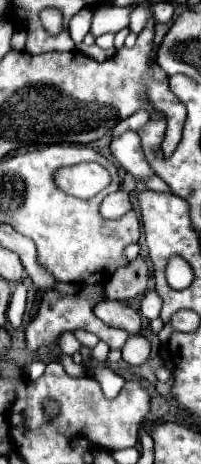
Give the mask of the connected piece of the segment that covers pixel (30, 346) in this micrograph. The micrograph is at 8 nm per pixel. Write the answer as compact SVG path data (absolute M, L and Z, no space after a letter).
M89 284L89 286L83 286L77 294L73 296L61 296L57 292L47 292L43 302L41 302L41 308L39 308L39 314L29 322L27 330L25 330L25 336L27 336L27 350L29 352L37 352L41 346L55 346L59 342L59 336L63 332L73 332L73 330L87 330L87 332L93 332L99 336L99 340L107 342L111 350L121 350L125 346L125 342L133 336L133 334L125 334L125 330L117 330L117 328L109 328L105 326L95 314L93 314L93 304L97 298L103 298L105 296L105 288L99 286L99 284Z

